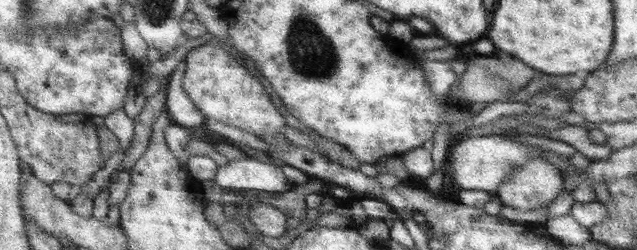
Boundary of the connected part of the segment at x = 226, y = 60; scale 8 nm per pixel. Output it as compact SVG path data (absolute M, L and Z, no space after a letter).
M203 44L192 49L186 61L185 90L209 119L219 119L241 127L259 138L266 133L283 136L282 131L288 127L286 118L278 111L258 77L252 73L253 67L244 65L224 47L212 44Z

